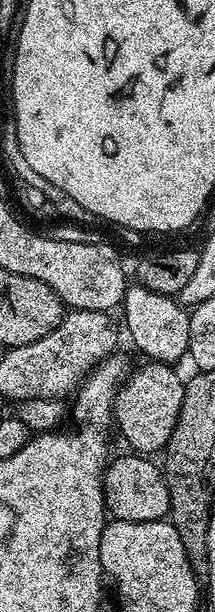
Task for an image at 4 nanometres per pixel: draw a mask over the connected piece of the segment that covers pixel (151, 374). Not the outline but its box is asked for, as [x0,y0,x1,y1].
[113,363,186,455]

